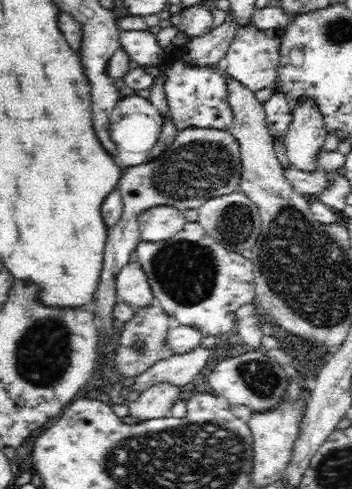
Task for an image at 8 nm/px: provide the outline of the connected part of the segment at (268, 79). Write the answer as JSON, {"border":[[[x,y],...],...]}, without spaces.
{"border":[[[253,23],[238,28],[225,56],[228,61],[228,77],[254,93],[272,87],[277,82],[280,45],[278,36],[272,39],[266,37]]]}

